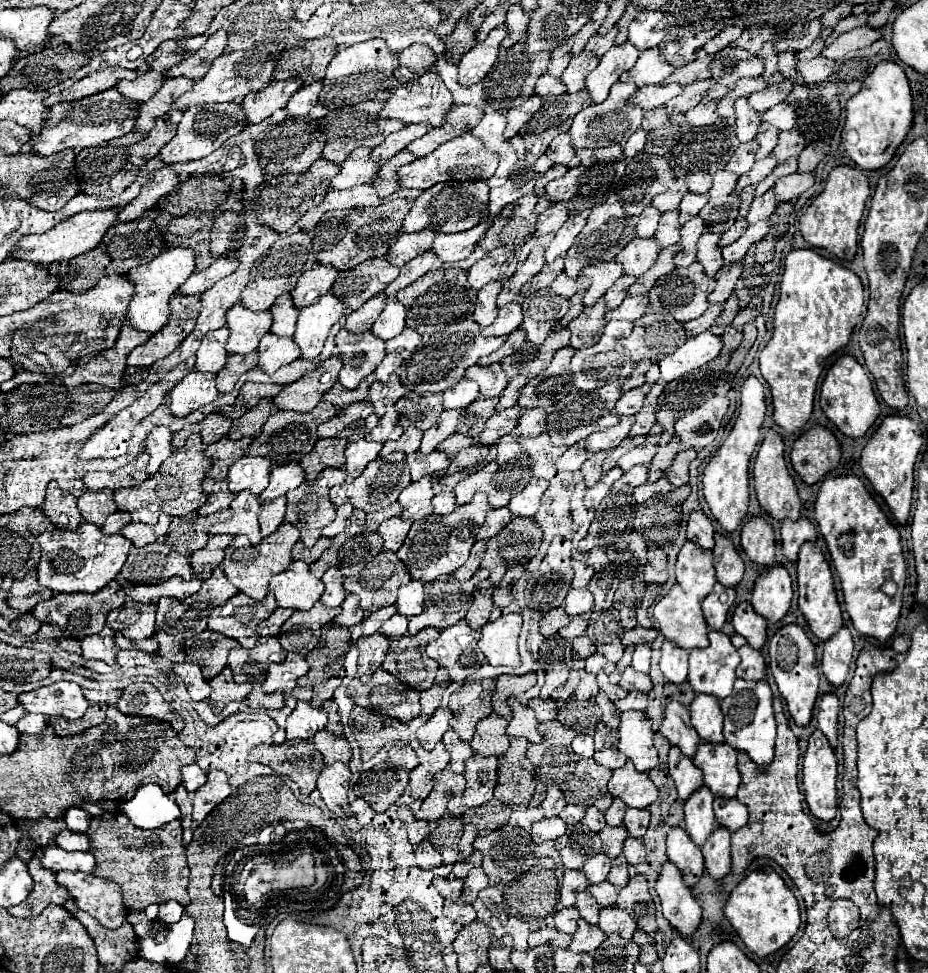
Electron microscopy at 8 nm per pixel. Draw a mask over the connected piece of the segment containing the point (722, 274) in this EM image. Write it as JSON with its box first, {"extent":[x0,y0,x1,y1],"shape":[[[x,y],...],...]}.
{"extent":[709,262,743,304],"shape":[[[733,262],[717,272],[717,288],[709,294],[709,304],[723,304],[735,290],[735,284],[743,272],[743,262]]]}

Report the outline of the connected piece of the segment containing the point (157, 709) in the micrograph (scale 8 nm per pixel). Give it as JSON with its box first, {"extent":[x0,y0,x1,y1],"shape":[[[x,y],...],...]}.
{"extent":[117,682,183,730],"shape":[[[137,682],[123,690],[123,696],[117,704],[123,714],[131,716],[151,716],[157,720],[165,720],[173,726],[173,730],[183,730],[183,718],[163,700],[161,692],[149,682]]]}

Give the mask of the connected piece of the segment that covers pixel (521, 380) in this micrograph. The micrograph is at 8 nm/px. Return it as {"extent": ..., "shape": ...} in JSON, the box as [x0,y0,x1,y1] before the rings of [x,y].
{"extent":[497,376,529,410],"shape":[[[515,376],[515,378],[511,378],[511,382],[507,384],[507,388],[501,394],[501,400],[497,404],[497,410],[505,410],[505,408],[513,406],[517,402],[517,398],[521,396],[521,390],[527,384],[527,380],[529,380],[527,376]]]}

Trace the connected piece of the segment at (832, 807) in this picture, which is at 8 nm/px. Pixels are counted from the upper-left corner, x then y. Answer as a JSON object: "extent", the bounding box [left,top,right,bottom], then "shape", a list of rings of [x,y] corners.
{"extent":[803,730,837,822],"shape":[[[821,730],[809,738],[803,762],[803,790],[811,814],[831,822],[837,812],[837,758]]]}

